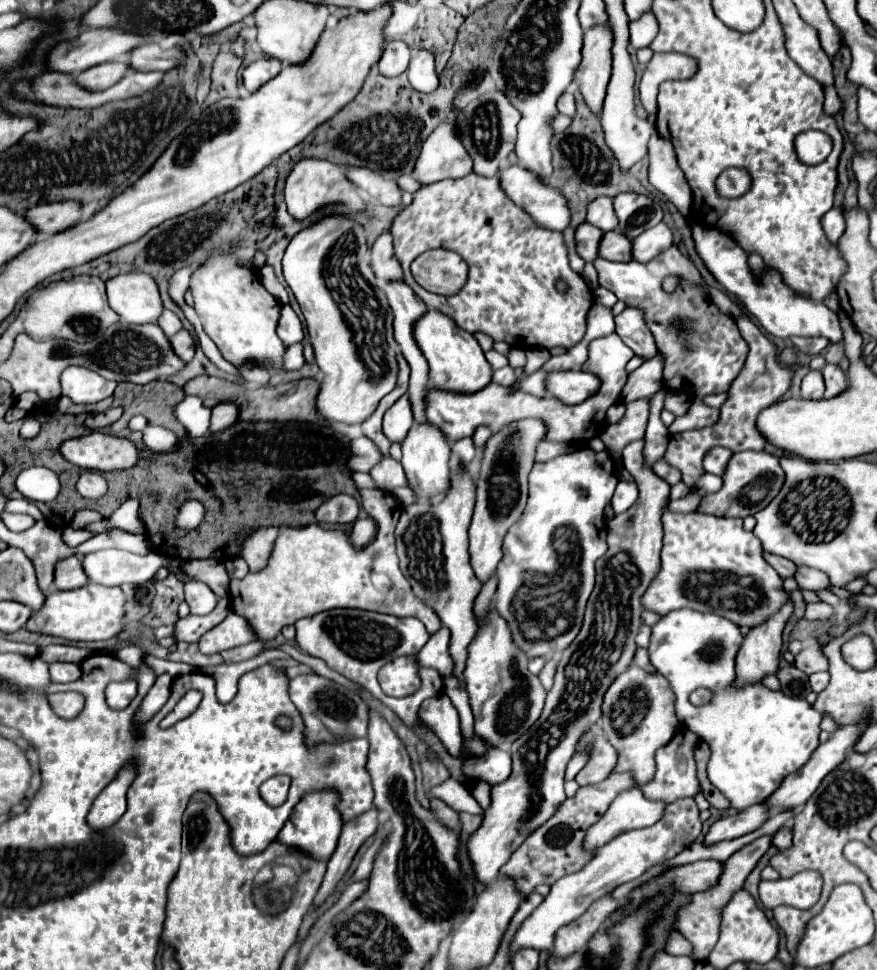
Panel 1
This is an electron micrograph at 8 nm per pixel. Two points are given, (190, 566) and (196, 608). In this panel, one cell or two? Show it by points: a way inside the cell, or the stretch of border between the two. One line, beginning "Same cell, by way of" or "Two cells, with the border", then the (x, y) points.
Two cells, with the border (191, 581), (202, 582), (203, 584), (207, 584), (207, 586), (209, 586), (209, 588), (211, 588), (211, 590), (220, 598)

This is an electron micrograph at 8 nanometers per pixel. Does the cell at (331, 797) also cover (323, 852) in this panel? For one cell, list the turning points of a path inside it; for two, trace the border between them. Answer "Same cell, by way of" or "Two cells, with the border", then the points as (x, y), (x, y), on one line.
Same cell, by way of (324, 851)

